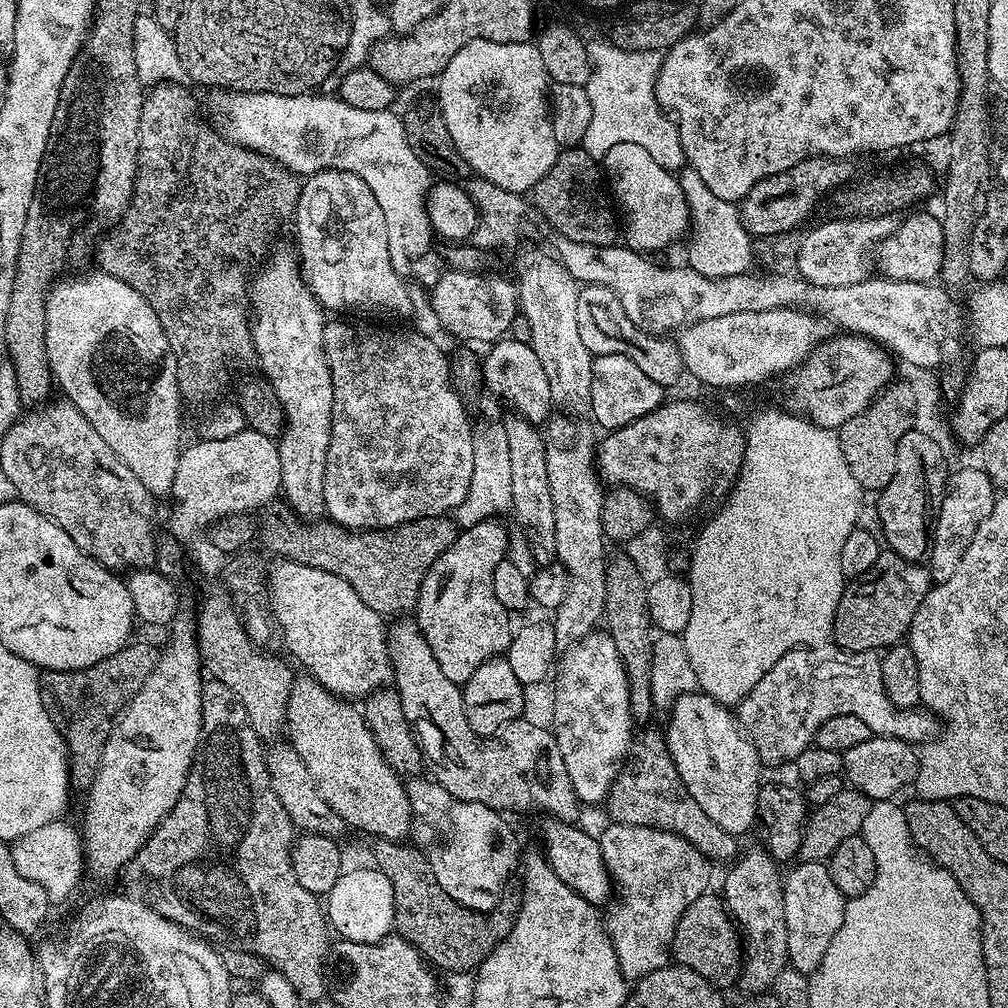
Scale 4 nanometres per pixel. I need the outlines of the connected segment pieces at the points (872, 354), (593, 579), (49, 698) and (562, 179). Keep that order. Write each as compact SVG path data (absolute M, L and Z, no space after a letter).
M840 334L837 340L829 339L787 377L788 388L792 391L791 411L805 416L820 428L839 430L854 414L862 414L872 399L893 383L892 363L893 357L886 354L881 345L865 337Z
M568 414L553 415L551 419L547 421L546 427L543 429L542 435L544 437L544 449L546 450L546 474L550 478L550 498L554 502L554 550L556 551L556 560L564 567L566 574L568 575L568 589L566 590L566 598L562 598L562 602L554 609L554 618L551 617L550 623L554 634L556 635L557 645L561 649L567 650L576 644L582 638L591 633L597 625L601 623L604 614L604 603L606 602L606 555L604 556L604 544L606 545L606 537L602 530L602 502L604 501L604 494L606 491L605 485L602 483L600 474L596 470L596 449L598 447L597 437L592 437L592 432L583 424L583 419L573 418Z
M136 643L125 644L122 650L118 650L118 654L87 668L86 674L45 671L40 677L42 702L54 722L54 726L60 731L64 745L68 748L68 779L75 787L77 784L81 790L87 789L92 783L93 776L96 775L100 765L100 755L104 744L108 741L109 734L112 733L112 726L118 715L118 710L123 709L124 705L132 699L133 694L144 685L145 675L156 665L156 656L153 653L148 653L147 646Z
M583 147L563 149L557 155L554 166L550 166L550 170L532 189L530 196L537 213L557 232L557 237L570 242L586 242L590 246L617 243L618 220L614 212L612 217L612 212L608 209L609 197L602 183L601 165Z

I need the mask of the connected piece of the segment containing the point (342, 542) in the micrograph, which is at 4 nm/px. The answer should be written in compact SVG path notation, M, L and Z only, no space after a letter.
M287 506L281 508L280 513L270 513L265 518L264 524L262 520L258 528L259 539L261 541L264 539L265 546L270 551L276 552L272 554L285 560L297 560L306 566L330 570L330 574L338 574L338 578L346 578L346 582L354 586L354 594L358 594L358 598L362 598L362 602L366 602L370 610L379 612L385 618L392 618L397 614L408 614L415 609L418 594L422 590L422 582L430 566L434 566L434 562L442 553L450 550L450 546L454 546L458 535L457 524L451 515L422 518L412 524L403 525L391 534L384 530L354 533L331 522L313 524L305 522L291 508Z

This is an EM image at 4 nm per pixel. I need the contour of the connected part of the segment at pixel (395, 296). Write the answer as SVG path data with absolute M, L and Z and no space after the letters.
M326 170L325 172L315 172L301 183L300 197L296 203L296 214L294 225L296 224L296 244L298 249L298 259L300 270L304 274L304 281L308 283L308 289L312 291L320 307L332 314L344 314L340 312L397 312L398 315L407 317L412 310L412 292L403 276L397 274L394 266L390 266L390 250L388 249L388 239L386 238L386 218L382 215L382 210L378 206L378 198L370 194L370 186L358 178L358 174L350 174L342 170Z

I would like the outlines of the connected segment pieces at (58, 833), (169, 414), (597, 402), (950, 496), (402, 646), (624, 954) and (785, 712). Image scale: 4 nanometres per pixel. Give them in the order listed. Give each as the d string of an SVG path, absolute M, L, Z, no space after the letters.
M59 819L46 826L38 826L38 830L30 830L30 834L11 845L18 874L30 882L38 882L42 890L46 890L46 898L52 906L66 903L75 894L80 874L82 876L84 872L81 833L64 823L63 819Z
M93 270L89 276L72 276L69 280L64 279L57 279L49 287L48 297L44 300L44 349L48 359L48 371L52 374L55 387L64 391L63 399L75 406L82 414L82 418L86 418L86 422L90 422L90 426L94 426L94 434L98 434L98 438L102 438L102 442L106 442L106 446L110 446L110 450L114 450L114 454L118 454L118 458L124 463L125 469L129 473L132 471L133 476L138 479L135 481L139 487L148 493L149 497L171 497L174 474L178 468L182 451L182 443L180 444L180 404L182 405L182 397L180 388L176 384L176 363L172 359L172 351L168 348L168 340L164 336L162 326L158 322L152 307L137 291L110 274Z
M602 354L592 358L590 378L590 416L593 416L604 430L621 428L632 424L638 418L650 414L666 400L666 388L645 375L640 367L624 354Z
M983 467L960 468L948 478L948 489L944 491L940 517L936 520L936 528L932 531L932 549L926 561L928 573L936 584L946 582L958 570L962 563L962 554L966 554L966 546L974 542L974 534L978 534L978 526L990 518L990 510L994 510L998 489L990 482Z
M396 618L391 621L388 628L388 653L392 663L394 690L400 696L408 725L416 735L416 745L420 747L423 763L432 771L429 772L431 779L445 788L454 798L490 806L501 814L548 812L544 814L567 824L576 824L579 821L582 805L574 794L570 774L566 774L562 754L558 751L558 742L545 725L543 728L540 724L531 724L528 718L521 718L500 728L492 736L478 735L470 726L470 722L466 722L461 685L450 682L450 678L442 674L415 619Z
M609 823L607 827L608 829L598 836L604 865L614 885L614 899L606 908L608 911L606 927L624 979L635 982L654 970L668 967L678 918L686 914L686 906L690 906L694 898L703 896L709 891L710 861L690 842L686 842L672 832L664 832L660 828L614 823Z
M831 642L782 654L738 705L739 727L765 765L795 762L815 741L822 722L838 714L854 714L873 734L893 736L913 746L923 745L938 732L937 717L931 712L919 707L895 708L886 698L876 652L845 652Z

